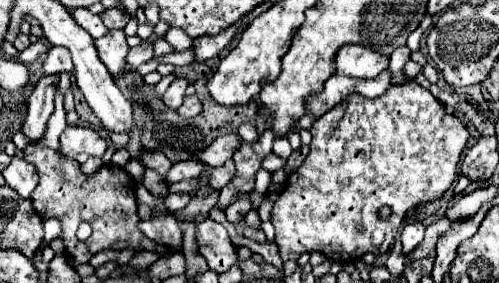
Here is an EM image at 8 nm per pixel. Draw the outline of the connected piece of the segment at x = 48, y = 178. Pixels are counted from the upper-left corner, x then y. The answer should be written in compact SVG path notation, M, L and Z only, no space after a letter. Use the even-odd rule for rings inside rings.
M27 148L25 160L35 164L39 174L39 184L31 194L33 208L41 218L59 218L63 222L63 230L59 238L65 242L65 250L77 264L89 262L93 254L99 250L149 250L159 254L159 258L169 258L169 246L161 246L149 240L139 230L139 216L137 216L137 200L135 200L135 180L119 166L107 164L101 166L99 172L91 178L79 172L79 164L75 160L67 160L67 156L59 156L57 150L51 148ZM81 222L89 222L93 234L87 242L77 240L77 228Z

